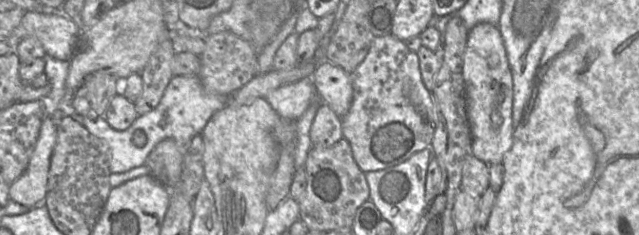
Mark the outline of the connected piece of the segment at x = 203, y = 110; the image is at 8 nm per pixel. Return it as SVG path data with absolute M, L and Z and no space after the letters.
M174 75L172 77L172 79L170 80L169 84L167 85L167 87L164 90L164 93L162 95L162 98L160 99L160 102L158 103L158 105L156 106L155 109L153 109L152 111L143 114L143 115L139 115L135 121L132 123L132 125L123 131L118 131L113 129L104 119L104 117L97 117L95 119L90 119L84 116L81 116L79 114L77 114L73 109L53 109L53 110L59 110L60 113L62 113L63 115L67 115L72 117L73 119L75 119L79 124L81 124L83 127L85 127L91 134L93 134L94 136L103 139L107 145L108 145L108 149L109 149L109 160L108 160L108 165L109 165L109 170L111 173L123 173L126 171L129 171L133 168L139 167L139 166L143 166L145 164L146 158L148 157L148 155L150 154L150 152L152 151L152 149L162 140L165 139L173 139L176 141L176 143L179 146L182 146L184 149L184 155L185 155L185 149L186 149L186 145L190 142L190 140L195 137L196 135L201 134L202 130L204 129L204 127L206 126L207 122L209 121L209 119L212 117L212 115L214 115L216 112L220 111L221 109L223 109L225 106L227 106L228 104L228 100L229 100L229 96L222 96L219 94L213 94L213 93L209 93L207 92L204 87L202 86L201 81L199 80L198 76L186 76L186 75Z

